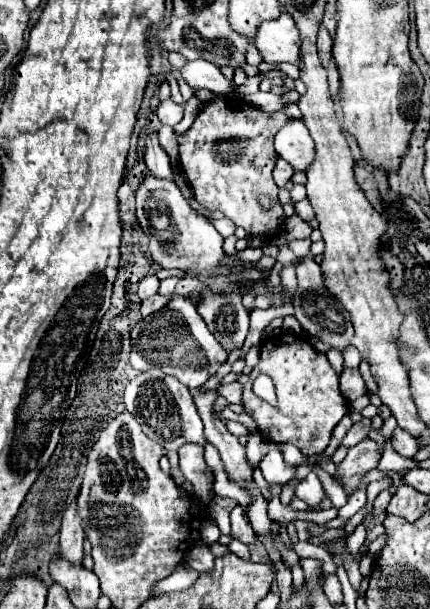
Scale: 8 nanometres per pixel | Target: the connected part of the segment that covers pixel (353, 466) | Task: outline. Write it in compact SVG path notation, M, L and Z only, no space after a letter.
M363 440L357 446L349 448L347 458L337 466L337 472L333 478L339 478L345 494L351 496L357 490L365 490L367 484L363 482L363 476L369 470L375 470L381 460L381 450L377 442L373 440Z

